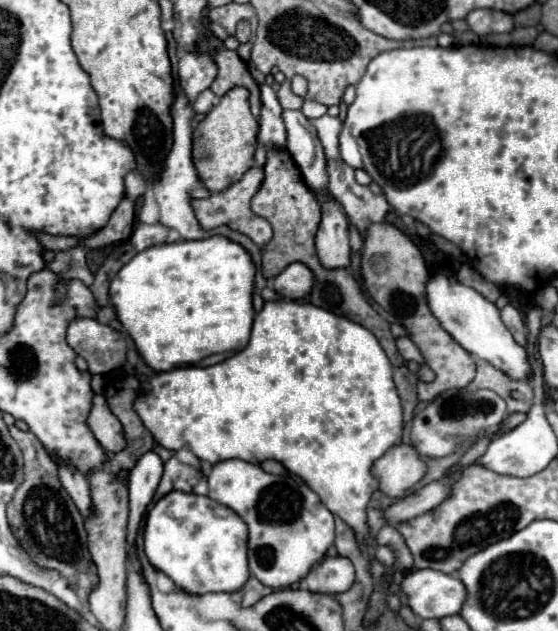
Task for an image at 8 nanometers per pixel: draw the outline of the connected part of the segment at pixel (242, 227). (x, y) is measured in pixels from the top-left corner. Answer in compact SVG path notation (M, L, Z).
M251 167L251 169L243 175L241 181L233 183L233 185L227 187L225 191L213 193L213 195L209 195L207 199L193 199L193 201L191 201L191 207L193 207L193 211L195 211L195 217L197 217L199 225L201 225L205 231L211 231L211 229L221 227L221 225L229 225L233 231L247 235L253 243L265 245L265 243L271 239L271 235L273 235L271 225L269 225L267 219L263 219L263 217L259 217L259 215L255 215L255 213L251 211L251 199L253 199L253 195L257 193L261 181L263 181L263 167Z

